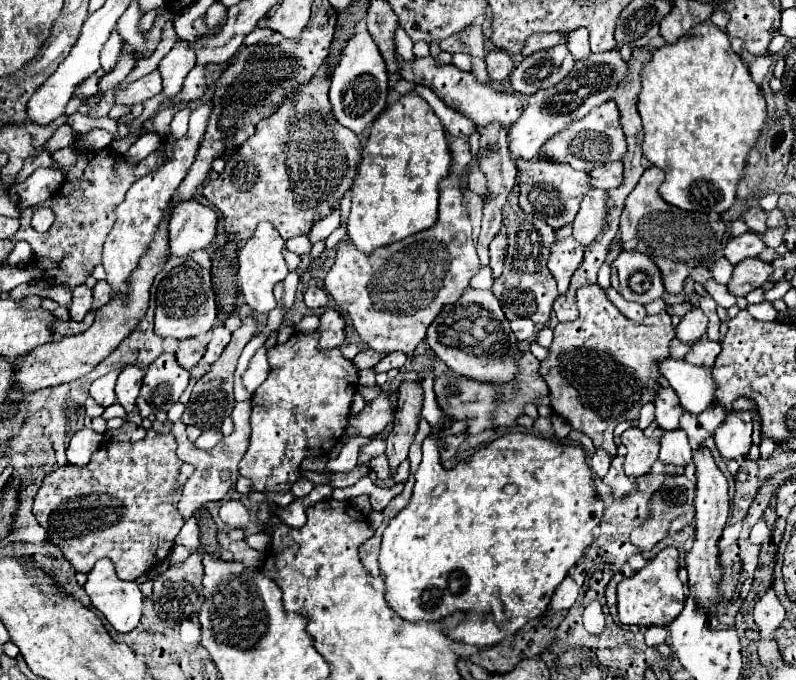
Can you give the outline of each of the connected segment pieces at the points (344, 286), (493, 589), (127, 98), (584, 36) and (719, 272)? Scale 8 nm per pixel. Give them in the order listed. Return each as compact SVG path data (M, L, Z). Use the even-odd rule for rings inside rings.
M456 137L448 143L448 147L452 163L448 177L440 181L436 225L410 235L400 243L390 243L388 247L376 249L372 255L364 255L350 241L340 241L336 261L324 279L326 291L330 291L334 301L342 307L360 339L374 351L412 353L426 337L426 329L442 307L456 303L470 279L482 267L472 239L468 205L460 187L460 179L472 161L470 143L466 137Z
M508 433L476 451L470 461L445 469L438 455L438 441L438 437L424 439L412 499L382 535L384 597L406 621L440 621L462 611L464 619L454 629L454 641L478 643L478 647L496 645L530 619L544 615L568 569L594 541L592 531L604 515L604 501L598 499L592 469L578 445L558 445L532 433Z
M156 69L146 77L134 81L128 89L116 87L114 101L120 105L136 105L136 103L144 103L146 99L152 99L160 91L162 91L162 77L160 77L160 71Z
M576 29L568 33L568 49L572 51L574 59L586 59L590 55L590 45L588 45L588 31L586 29Z
M722 257L722 259L716 259L712 265L710 265L710 273L712 273L712 279L716 281L716 283L722 283L722 285L726 285L728 281L730 281L730 277L732 277L732 265Z

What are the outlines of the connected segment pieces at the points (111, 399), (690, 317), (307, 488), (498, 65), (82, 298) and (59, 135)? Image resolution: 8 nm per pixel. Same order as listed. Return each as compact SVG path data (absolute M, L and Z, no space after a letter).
M110 371L108 375L96 379L90 387L90 395L92 399L102 405L102 407L110 407L112 403L116 403L116 395L114 395L114 383L116 383L118 371Z
M694 307L682 317L680 325L676 327L676 337L680 341L692 343L706 333L706 327L708 327L708 317L702 313L700 307Z
M300 477L300 479L298 479L298 483L292 487L292 495L294 495L296 499L300 499L300 497L306 497L306 495L312 491L312 487L314 487L314 483L312 483L310 479L306 479L306 477Z
M494 49L486 55L486 67L488 75L510 75L514 69L514 61L506 51Z
M80 285L72 291L72 303L70 303L70 319L82 321L84 315L92 307L92 291L86 285Z
M62 125L62 127L58 127L56 133L48 139L48 143L46 143L44 149L50 151L50 153L54 153L54 151L58 151L58 149L68 147L72 139L74 139L74 129L72 129L70 125Z

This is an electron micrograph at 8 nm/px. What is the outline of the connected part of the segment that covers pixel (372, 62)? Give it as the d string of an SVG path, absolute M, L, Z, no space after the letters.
M356 33L348 41L340 63L332 73L332 87L330 87L332 113L344 127L360 135L384 111L386 99L388 99L386 63L372 37L368 33Z

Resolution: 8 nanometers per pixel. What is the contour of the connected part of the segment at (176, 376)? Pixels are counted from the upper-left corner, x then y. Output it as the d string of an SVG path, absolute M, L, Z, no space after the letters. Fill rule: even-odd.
M162 353L146 369L142 391L138 395L140 417L168 411L184 393L190 373L178 365L174 353Z

